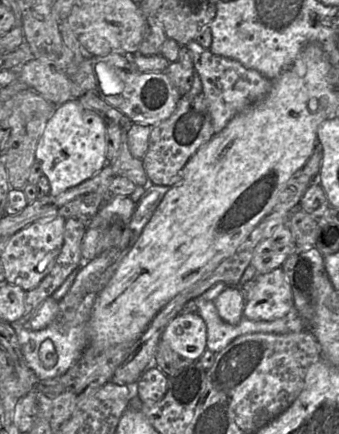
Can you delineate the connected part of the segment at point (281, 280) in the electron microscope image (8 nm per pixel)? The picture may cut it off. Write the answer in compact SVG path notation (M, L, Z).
M282 268L258 274L252 296L245 302L243 317L252 321L274 321L293 308L290 284Z

